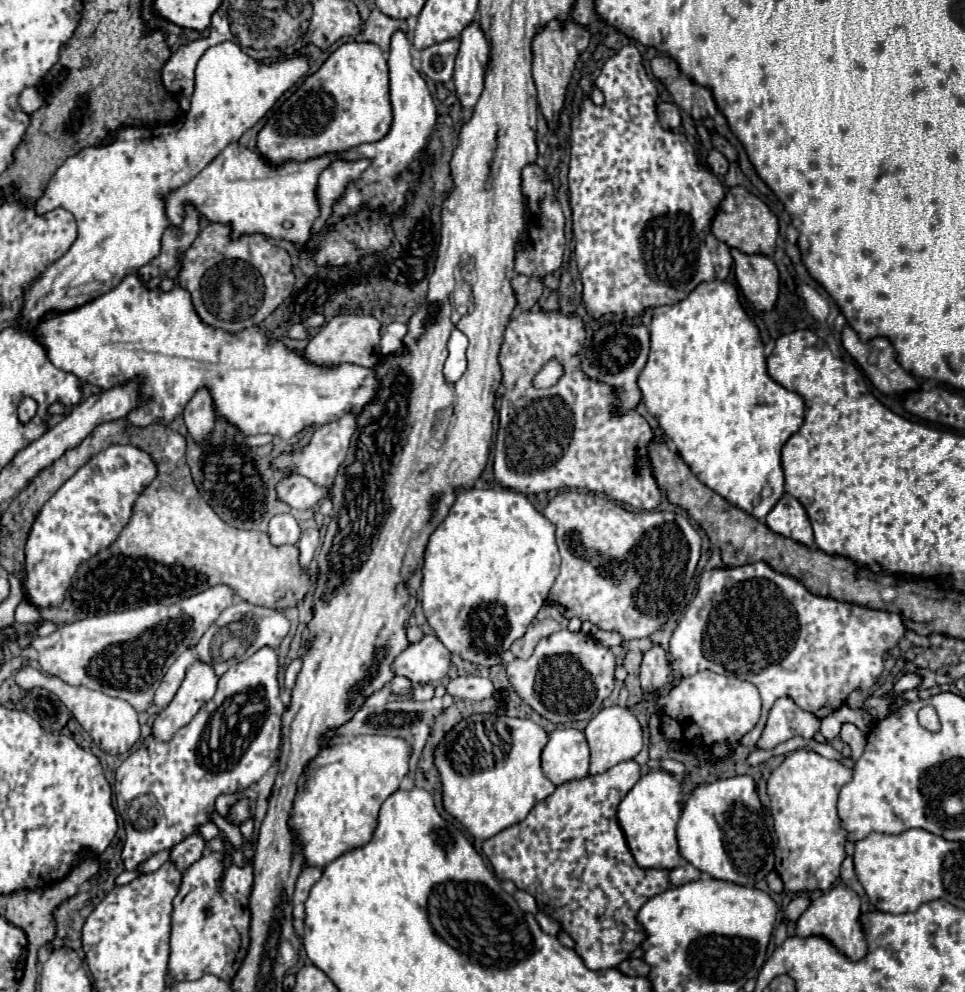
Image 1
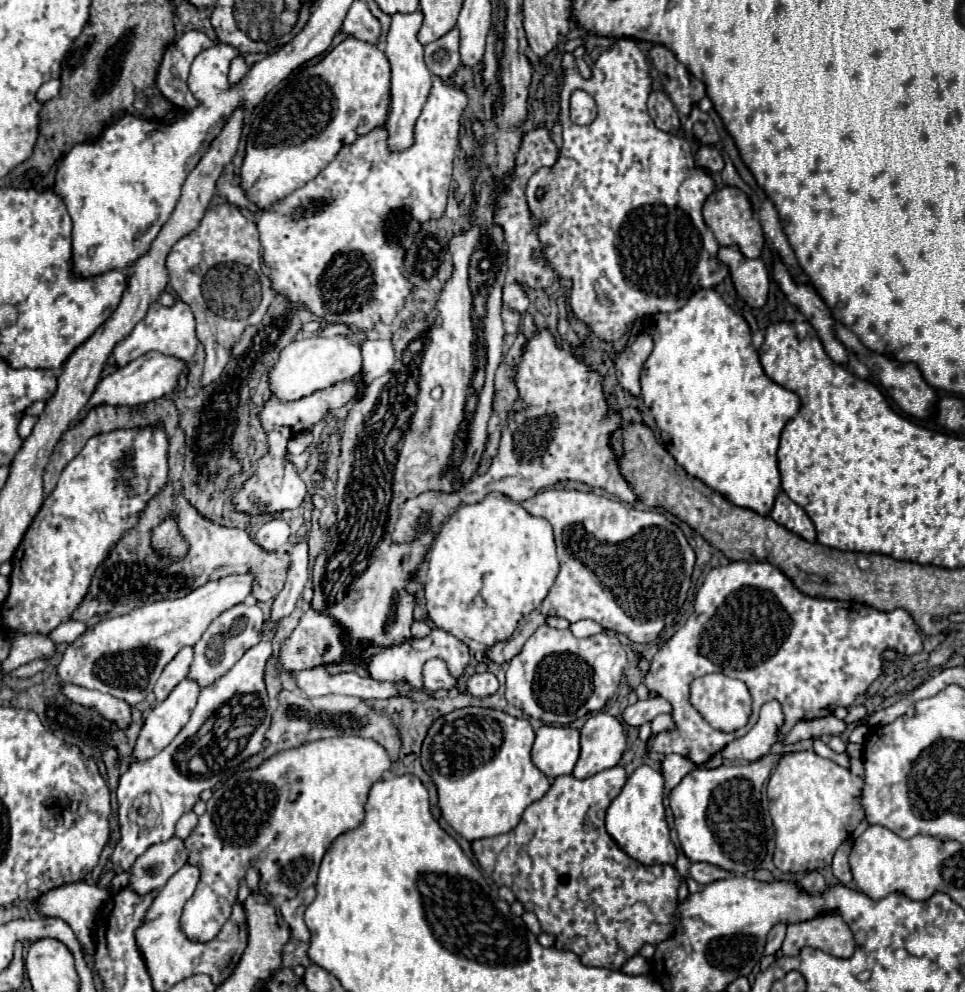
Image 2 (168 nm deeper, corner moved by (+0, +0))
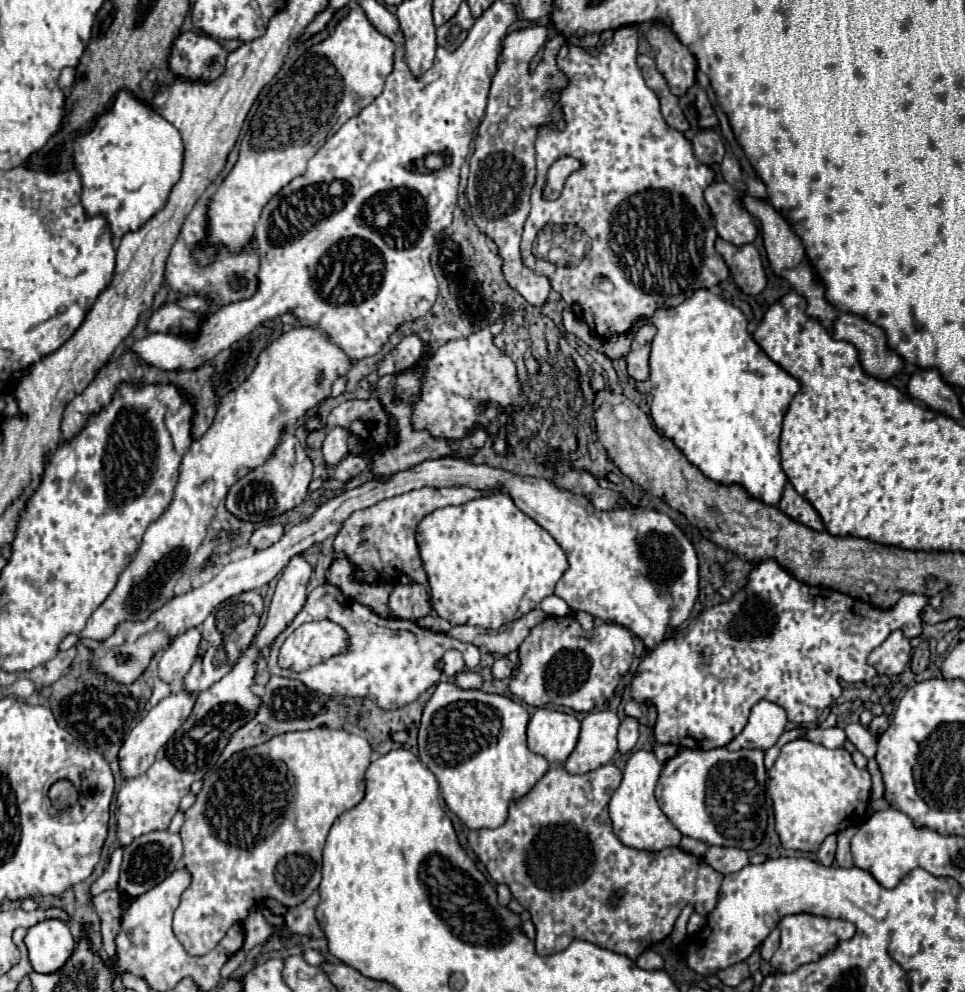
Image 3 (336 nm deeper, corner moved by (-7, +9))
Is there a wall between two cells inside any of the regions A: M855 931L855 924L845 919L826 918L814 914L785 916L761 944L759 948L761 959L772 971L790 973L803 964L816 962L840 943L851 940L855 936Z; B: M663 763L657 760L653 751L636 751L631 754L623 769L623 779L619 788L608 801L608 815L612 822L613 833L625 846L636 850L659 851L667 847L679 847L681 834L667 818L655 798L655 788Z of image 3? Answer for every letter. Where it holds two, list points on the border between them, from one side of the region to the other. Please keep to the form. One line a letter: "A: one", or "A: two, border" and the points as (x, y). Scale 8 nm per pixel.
A: two, border (778, 926), (780, 932), (779, 944), (770, 957), (769, 964)
B: one

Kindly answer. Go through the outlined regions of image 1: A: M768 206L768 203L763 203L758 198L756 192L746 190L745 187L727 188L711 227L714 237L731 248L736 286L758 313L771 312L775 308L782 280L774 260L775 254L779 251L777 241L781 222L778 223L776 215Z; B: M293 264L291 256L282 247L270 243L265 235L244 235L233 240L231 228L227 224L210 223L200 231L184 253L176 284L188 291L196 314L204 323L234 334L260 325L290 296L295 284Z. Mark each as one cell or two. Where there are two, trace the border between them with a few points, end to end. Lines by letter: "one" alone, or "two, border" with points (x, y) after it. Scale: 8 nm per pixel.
A: two, border (731, 248), (737, 248), (745, 254), (761, 253), (773, 257)
B: one

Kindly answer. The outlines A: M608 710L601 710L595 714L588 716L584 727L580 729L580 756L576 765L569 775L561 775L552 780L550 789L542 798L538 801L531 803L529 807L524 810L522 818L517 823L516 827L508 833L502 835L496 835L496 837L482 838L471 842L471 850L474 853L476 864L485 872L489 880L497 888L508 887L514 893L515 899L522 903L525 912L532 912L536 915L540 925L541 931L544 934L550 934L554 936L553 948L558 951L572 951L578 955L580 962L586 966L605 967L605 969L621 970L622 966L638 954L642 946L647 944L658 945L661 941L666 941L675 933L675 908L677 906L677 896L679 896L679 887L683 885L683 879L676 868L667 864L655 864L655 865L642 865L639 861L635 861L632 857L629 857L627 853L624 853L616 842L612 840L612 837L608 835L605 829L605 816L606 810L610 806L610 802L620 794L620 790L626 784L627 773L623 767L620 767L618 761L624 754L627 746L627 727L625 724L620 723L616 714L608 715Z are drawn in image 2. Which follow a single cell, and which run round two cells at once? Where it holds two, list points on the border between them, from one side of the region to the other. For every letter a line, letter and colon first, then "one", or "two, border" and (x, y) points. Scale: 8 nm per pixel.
A: two, border (616, 764), (591, 774), (586, 778), (577, 778), (571, 774)

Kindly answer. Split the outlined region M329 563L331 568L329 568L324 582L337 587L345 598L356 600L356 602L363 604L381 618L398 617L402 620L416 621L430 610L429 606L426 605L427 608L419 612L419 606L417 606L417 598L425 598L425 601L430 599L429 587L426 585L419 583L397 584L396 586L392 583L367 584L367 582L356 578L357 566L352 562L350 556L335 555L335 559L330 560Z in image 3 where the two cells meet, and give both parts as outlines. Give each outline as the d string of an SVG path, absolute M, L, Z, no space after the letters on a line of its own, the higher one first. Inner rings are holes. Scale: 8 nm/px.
M335 555L335 559L329 563L331 568L324 582L337 587L345 598L356 600L381 618L394 617L389 608L389 597L395 589L394 584L367 584L360 581L356 578L357 566L350 556Z
M397 584L389 597L389 608L391 608L394 617L402 620L416 621L422 615L426 615L430 608L419 612L417 598L430 599L429 587L422 584Z

